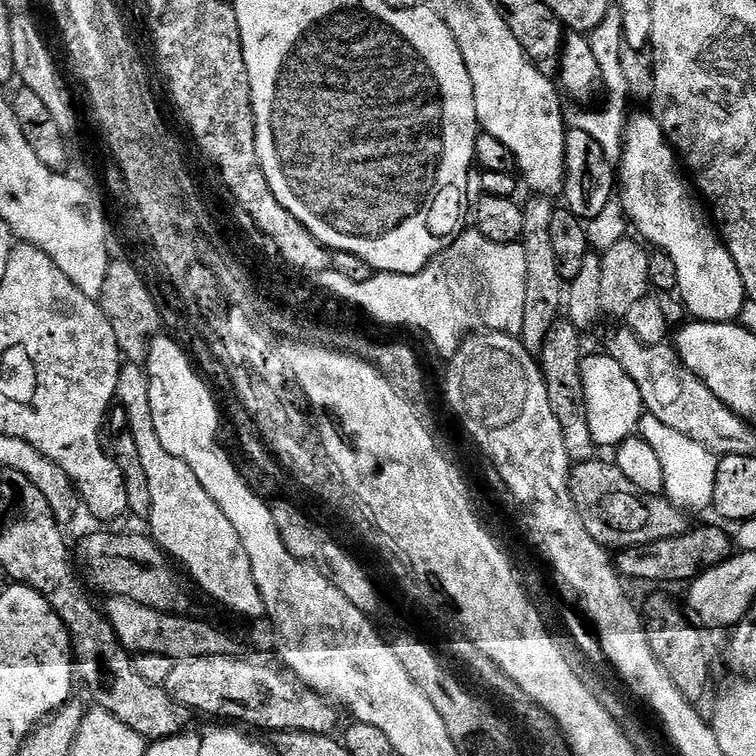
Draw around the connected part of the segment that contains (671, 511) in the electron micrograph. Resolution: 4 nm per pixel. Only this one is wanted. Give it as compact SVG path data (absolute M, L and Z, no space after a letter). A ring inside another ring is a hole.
M600 459L572 464L568 473L574 506L594 542L598 542L605 550L619 550L642 546L646 542L658 542L662 538L678 538L678 534L688 531L689 513L674 506L663 494L644 493L626 478L617 464L609 461L607 464Z

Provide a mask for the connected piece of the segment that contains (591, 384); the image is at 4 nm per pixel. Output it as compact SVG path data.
M607 354L585 355L580 361L580 373L590 422L590 434L601 449L615 449L639 429L640 417L645 415L638 386L634 386L634 378L630 378L630 374L626 374L626 370L622 370L622 366L618 366L618 362L614 362L614 358Z

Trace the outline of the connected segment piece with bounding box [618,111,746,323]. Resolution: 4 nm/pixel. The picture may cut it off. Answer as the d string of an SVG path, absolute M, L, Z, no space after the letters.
M644 112L638 113L637 116L636 113L629 115L628 124L624 127L624 153L620 155L618 165L618 199L624 206L631 227L635 230L637 228L641 232L639 235L653 249L661 248L668 255L668 260L676 271L676 284L680 287L678 296L687 308L687 315L697 321L710 323L735 321L746 303L742 274L728 252L728 247L720 239L709 213L702 207L697 193L690 187L682 171L681 161L669 144L662 126L655 116Z

